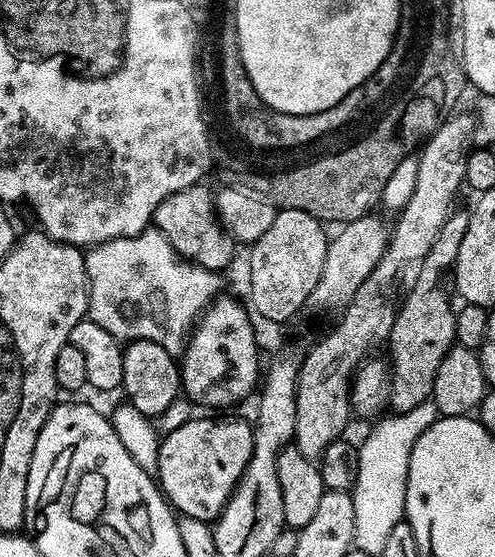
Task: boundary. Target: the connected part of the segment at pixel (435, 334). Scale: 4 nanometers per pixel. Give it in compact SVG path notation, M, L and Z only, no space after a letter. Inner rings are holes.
M453 210L444 223L444 231L434 241L434 249L426 253L415 279L411 280L402 302L399 304L394 329L386 344L390 360L390 378L387 388L387 406L393 412L409 411L414 405L422 405L432 398L435 374L442 359L456 343L456 311L440 288L440 278L453 270L458 257L458 245L462 245L462 233L466 233L468 211Z

